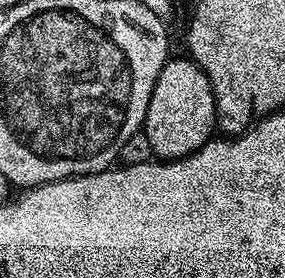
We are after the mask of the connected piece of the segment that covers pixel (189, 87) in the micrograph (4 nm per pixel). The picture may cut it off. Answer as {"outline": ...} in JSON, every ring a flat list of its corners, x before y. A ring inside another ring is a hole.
{"outline":[[188,56,176,57,166,61,159,79,155,79,143,126,143,137,145,133,145,141,153,152,150,154,163,161,198,153,214,136,217,124,213,88,207,75]]}

